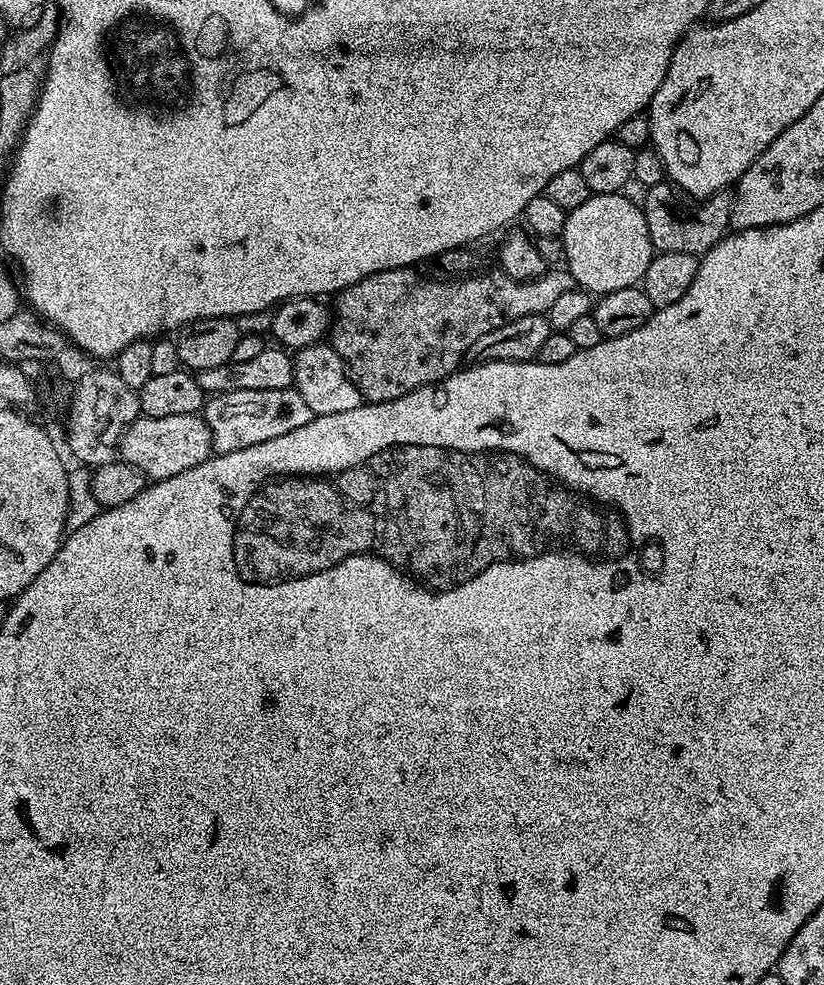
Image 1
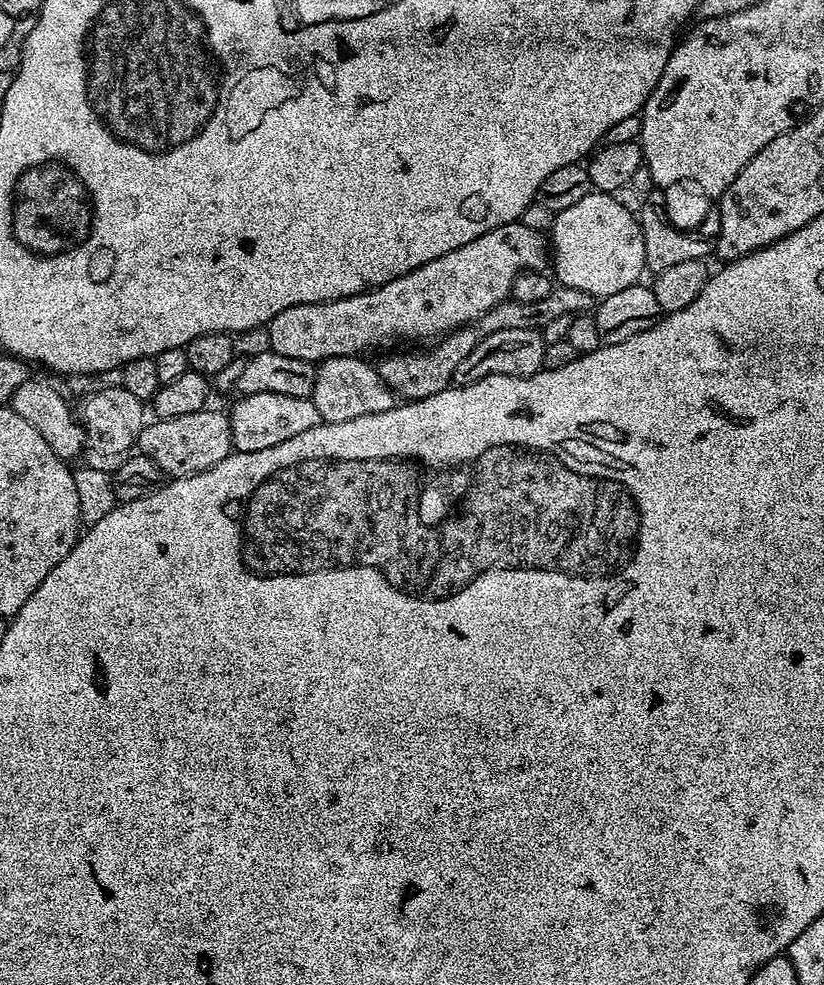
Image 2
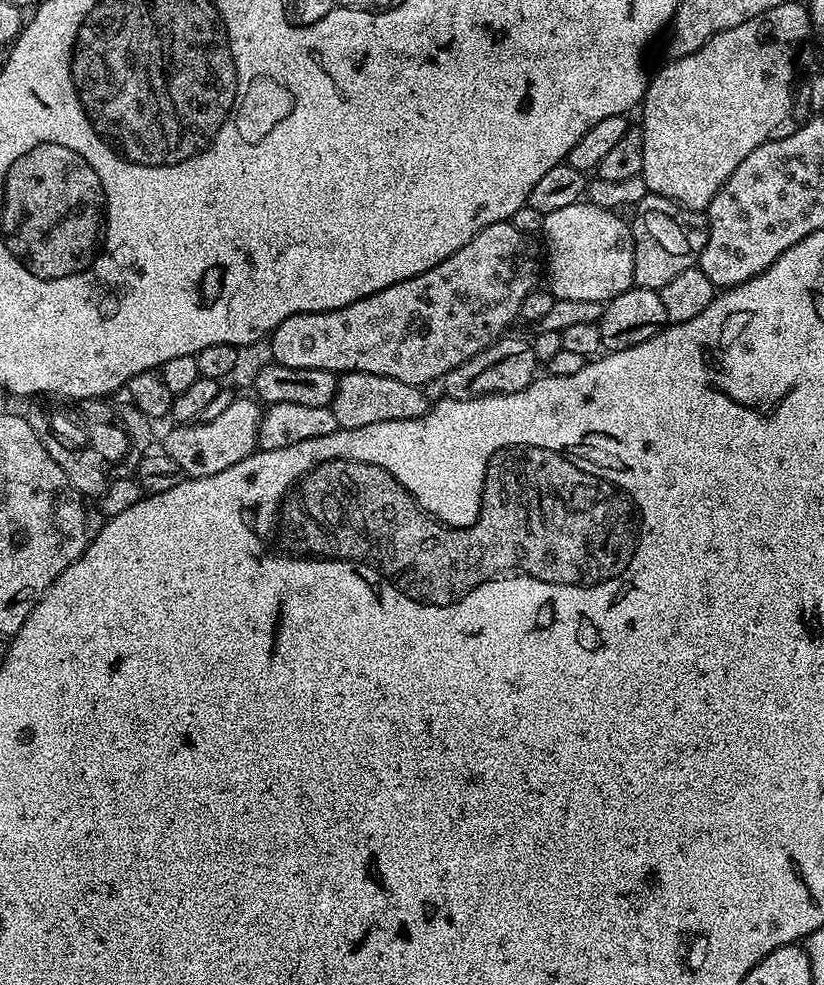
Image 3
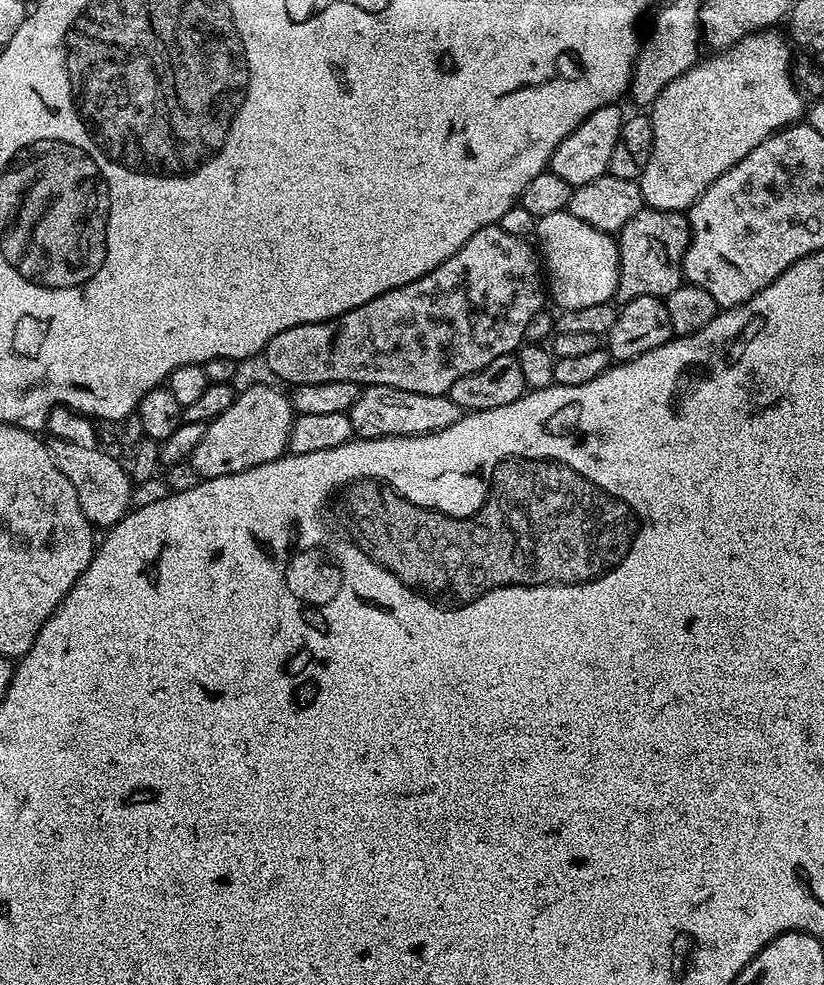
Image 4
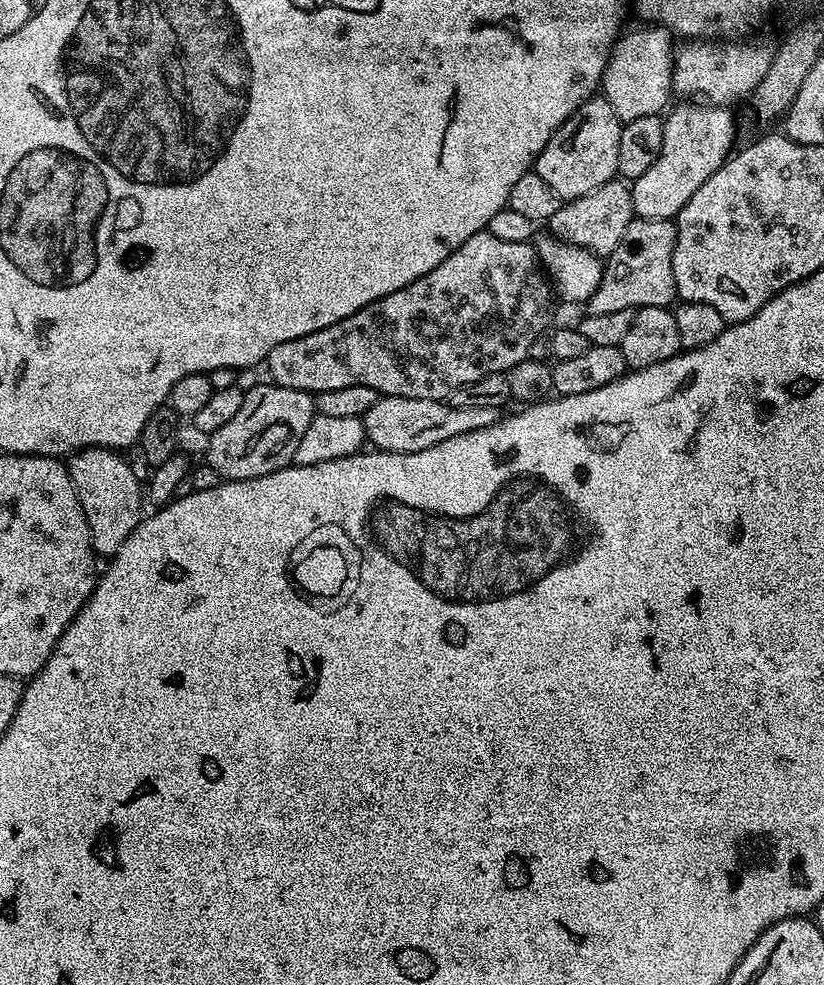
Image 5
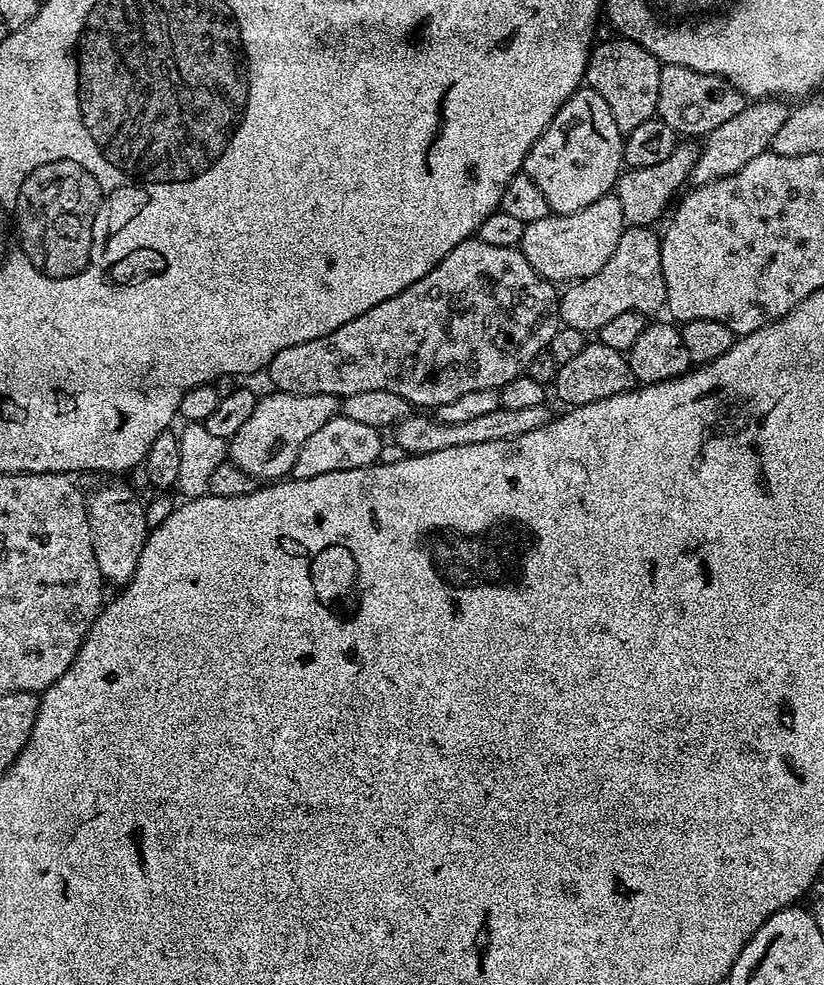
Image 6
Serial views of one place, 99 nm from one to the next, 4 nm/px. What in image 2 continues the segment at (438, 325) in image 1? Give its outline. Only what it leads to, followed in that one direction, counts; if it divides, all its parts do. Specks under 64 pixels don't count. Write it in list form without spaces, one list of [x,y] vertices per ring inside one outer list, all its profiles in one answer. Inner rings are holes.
[[[563,286],[553,287],[542,302],[533,304],[519,304],[517,300],[511,298],[504,301],[496,308],[481,316],[475,324],[466,324],[463,328],[457,328],[454,332],[449,332],[435,346],[428,346],[425,352],[396,352],[393,351],[389,360],[384,360],[378,364],[378,371],[386,386],[390,386],[397,397],[405,401],[421,400],[430,398],[430,394],[438,394],[438,390],[446,390],[452,384],[454,370],[458,370],[458,362],[482,342],[490,334],[498,334],[498,330],[522,330],[523,328],[544,329],[548,322],[563,315],[575,316],[577,314],[588,314],[593,311],[594,298],[582,290],[574,290]]]

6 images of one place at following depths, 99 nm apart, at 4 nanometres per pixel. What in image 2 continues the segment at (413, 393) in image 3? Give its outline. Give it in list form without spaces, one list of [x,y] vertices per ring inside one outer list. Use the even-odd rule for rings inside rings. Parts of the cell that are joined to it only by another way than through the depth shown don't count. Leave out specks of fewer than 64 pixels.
[[[359,356],[326,358],[316,364],[316,377],[311,400],[318,406],[318,414],[325,424],[350,422],[350,418],[362,418],[362,414],[382,414],[382,410],[396,407],[398,397],[380,376],[375,367]]]

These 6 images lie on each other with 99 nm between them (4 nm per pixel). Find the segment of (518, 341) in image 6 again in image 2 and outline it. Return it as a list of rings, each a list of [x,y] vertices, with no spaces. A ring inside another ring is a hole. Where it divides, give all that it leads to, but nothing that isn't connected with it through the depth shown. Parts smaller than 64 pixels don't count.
[[[519,222],[498,226],[482,234],[482,238],[474,238],[474,242],[466,242],[466,246],[458,246],[458,250],[450,250],[450,254],[442,254],[442,258],[434,258],[434,262],[426,262],[426,266],[418,266],[380,285],[379,288],[341,300],[290,306],[290,310],[282,310],[282,314],[275,316],[266,326],[267,347],[278,354],[286,354],[286,358],[302,358],[306,362],[316,364],[326,358],[363,357],[368,354],[364,352],[370,351],[371,348],[391,349],[395,340],[432,342],[441,334],[454,332],[466,324],[475,324],[481,316],[511,297],[514,282],[522,273],[544,270],[549,264],[550,244],[545,233],[530,230],[530,226]]]

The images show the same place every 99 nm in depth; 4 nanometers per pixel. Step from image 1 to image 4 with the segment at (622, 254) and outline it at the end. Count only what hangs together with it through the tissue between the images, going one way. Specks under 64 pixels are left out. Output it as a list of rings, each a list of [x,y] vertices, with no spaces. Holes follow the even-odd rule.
[[[567,210],[558,214],[546,214],[539,217],[534,233],[539,255],[542,257],[542,268],[546,273],[546,288],[550,300],[557,304],[557,309],[573,312],[586,306],[598,306],[609,303],[616,295],[616,287],[620,281],[620,246],[617,237],[610,232],[603,232],[582,218],[574,218]]]

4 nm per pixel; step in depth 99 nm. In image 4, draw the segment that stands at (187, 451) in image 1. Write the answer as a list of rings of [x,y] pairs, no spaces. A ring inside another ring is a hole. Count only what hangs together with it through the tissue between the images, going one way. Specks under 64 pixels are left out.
[[[252,384],[248,389],[237,391],[236,400],[218,418],[208,421],[202,440],[195,446],[190,457],[192,469],[203,479],[213,480],[226,474],[238,474],[242,470],[250,470],[254,466],[262,466],[266,462],[274,462],[279,456],[288,452],[288,439],[294,419],[291,399],[284,396],[276,388],[268,384]]]

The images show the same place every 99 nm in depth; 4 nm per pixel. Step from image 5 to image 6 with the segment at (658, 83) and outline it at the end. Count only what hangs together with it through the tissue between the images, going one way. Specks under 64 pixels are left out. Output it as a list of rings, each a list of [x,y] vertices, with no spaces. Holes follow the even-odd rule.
[[[615,38],[604,40],[589,51],[588,65],[584,71],[587,87],[592,88],[610,106],[610,114],[614,114],[614,122],[618,130],[627,133],[642,126],[642,122],[656,116],[658,106],[658,80],[662,67],[642,46],[632,40]]]

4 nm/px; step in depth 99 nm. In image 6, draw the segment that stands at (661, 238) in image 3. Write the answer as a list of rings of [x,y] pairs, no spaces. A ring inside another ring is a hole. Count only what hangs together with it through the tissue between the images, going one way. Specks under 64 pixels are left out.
[[[648,226],[625,227],[622,238],[618,238],[618,246],[614,246],[614,254],[606,258],[606,266],[598,270],[598,274],[588,276],[585,280],[577,280],[567,285],[568,289],[560,292],[560,322],[563,327],[582,330],[585,334],[596,334],[606,322],[613,320],[617,314],[626,314],[626,310],[640,312],[651,317],[652,312],[663,313],[666,308],[666,278],[662,278],[662,254],[660,253],[660,236],[652,233]]]

